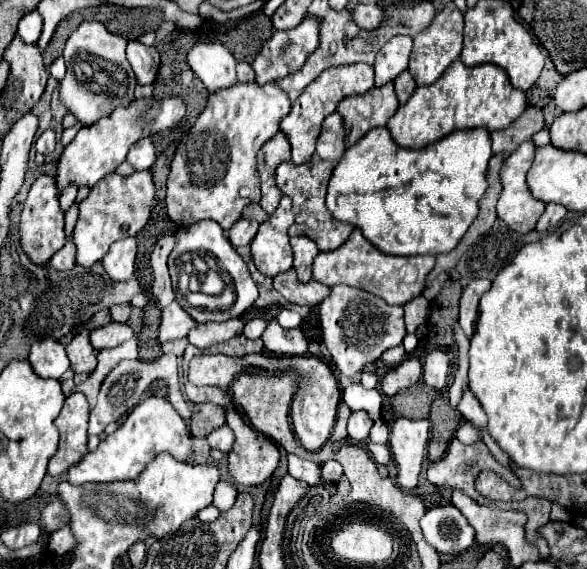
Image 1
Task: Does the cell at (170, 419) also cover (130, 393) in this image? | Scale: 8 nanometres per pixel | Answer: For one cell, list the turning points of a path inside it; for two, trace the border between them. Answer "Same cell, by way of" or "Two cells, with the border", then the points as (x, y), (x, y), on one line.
Two cells, with the border (120, 422), (136, 405), (139, 405), (139, 402), (141, 402), (143, 397)

